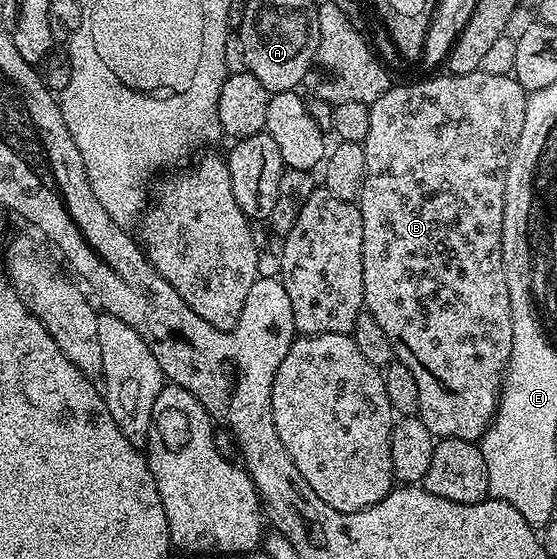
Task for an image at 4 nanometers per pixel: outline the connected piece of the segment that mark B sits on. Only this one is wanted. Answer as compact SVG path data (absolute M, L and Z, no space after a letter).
M472 71L466 75L442 73L438 79L421 79L418 83L390 86L374 103L369 104L371 129L367 129L364 149L367 153L367 173L363 181L359 206L363 217L363 293L364 310L387 333L395 359L411 369L419 387L417 415L438 440L462 439L468 443L480 440L497 414L497 400L513 348L511 329L511 297L507 297L507 277L503 277L503 189L507 165L523 130L523 113L527 93L512 75L496 75Z

